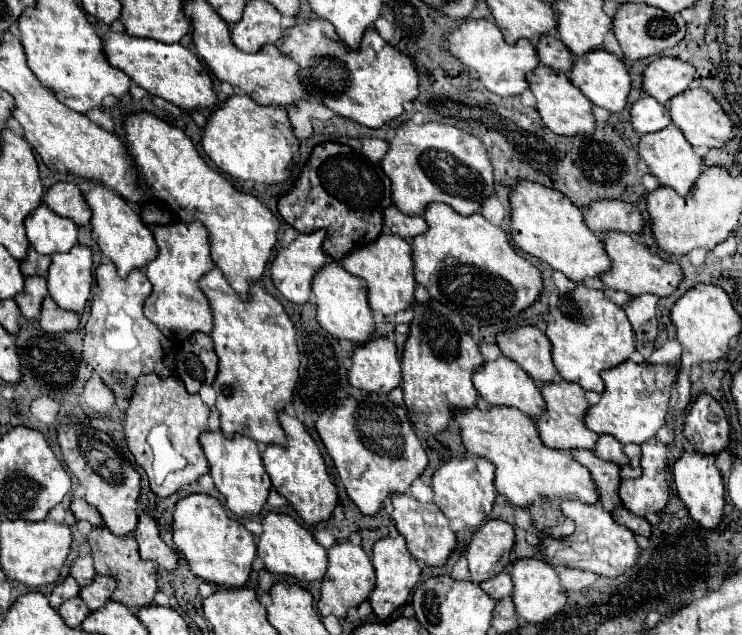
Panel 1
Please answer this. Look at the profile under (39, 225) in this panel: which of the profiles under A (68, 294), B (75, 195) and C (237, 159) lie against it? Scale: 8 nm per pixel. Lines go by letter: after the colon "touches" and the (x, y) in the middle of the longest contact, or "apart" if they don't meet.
A: touches (65, 251)
B: touches (60, 214)
C: apart

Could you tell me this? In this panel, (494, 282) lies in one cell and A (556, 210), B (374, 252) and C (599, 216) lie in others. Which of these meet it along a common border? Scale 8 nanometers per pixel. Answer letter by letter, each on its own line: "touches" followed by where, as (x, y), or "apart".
A: touches (513, 245)
B: touches (412, 262)
C: apart

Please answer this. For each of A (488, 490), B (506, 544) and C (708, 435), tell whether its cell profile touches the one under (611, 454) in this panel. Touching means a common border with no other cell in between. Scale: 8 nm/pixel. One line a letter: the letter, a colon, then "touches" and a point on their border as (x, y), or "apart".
A: apart
B: apart
C: apart

